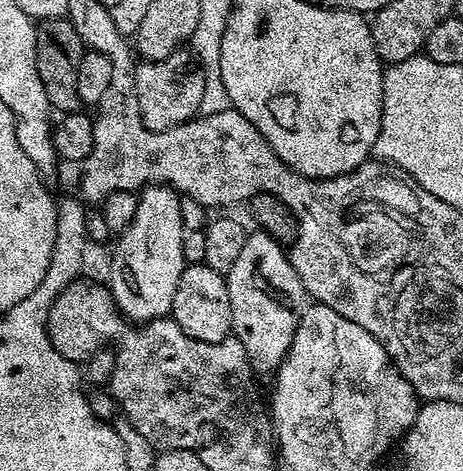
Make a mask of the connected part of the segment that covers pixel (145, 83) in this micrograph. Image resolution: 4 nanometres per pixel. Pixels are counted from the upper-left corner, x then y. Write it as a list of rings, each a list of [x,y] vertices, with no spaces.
[[[189,49],[177,50],[167,58],[142,60],[134,68],[134,87],[136,100],[140,100],[140,116],[150,130],[170,130],[173,126],[184,126],[199,113],[201,100],[204,97],[205,76],[203,69]]]

